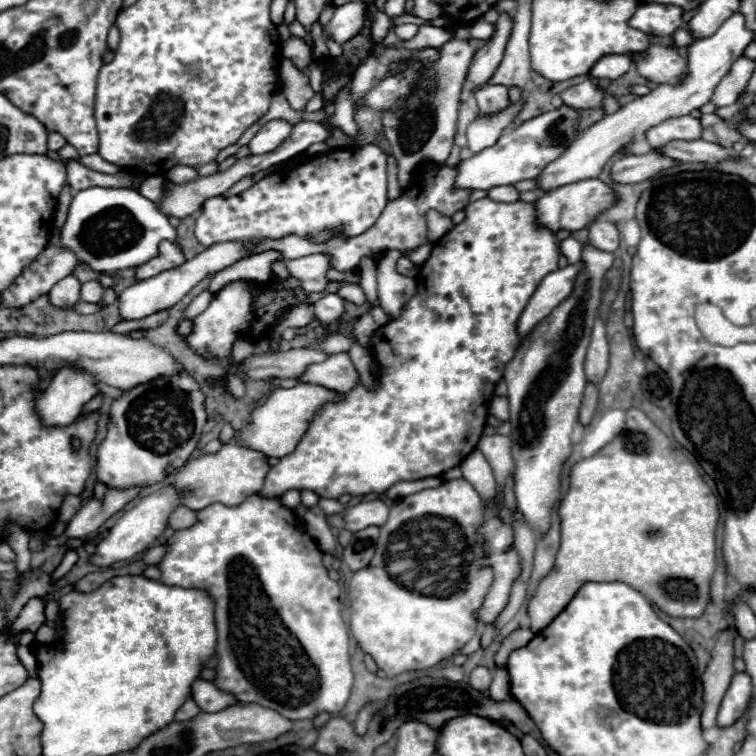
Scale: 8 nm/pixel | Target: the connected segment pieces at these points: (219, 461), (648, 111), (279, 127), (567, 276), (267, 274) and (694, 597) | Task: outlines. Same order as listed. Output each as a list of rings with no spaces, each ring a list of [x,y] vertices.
[[[226,443],[218,453],[210,453],[210,455],[202,455],[198,459],[192,459],[182,473],[178,473],[172,479],[172,485],[176,485],[178,489],[188,489],[190,493],[182,499],[182,505],[200,511],[212,503],[222,503],[226,507],[236,507],[240,505],[244,499],[256,495],[262,489],[264,477],[268,473],[270,465],[268,465],[268,457],[264,457],[264,453],[248,449],[246,445],[234,445],[234,443]]]
[[[734,13],[730,19],[724,21],[724,25],[712,37],[700,39],[700,41],[694,41],[692,45],[688,45],[688,77],[682,85],[674,85],[674,87],[658,85],[648,95],[634,99],[632,103],[620,107],[616,113],[606,115],[602,121],[584,129],[580,133],[580,137],[576,137],[576,141],[564,151],[564,157],[558,157],[556,161],[552,161],[552,165],[548,165],[542,171],[542,175],[538,177],[540,189],[552,191],[560,185],[598,177],[600,171],[604,169],[604,165],[612,159],[612,155],[616,155],[628,143],[644,141],[646,131],[650,127],[660,125],[662,121],[672,119],[672,117],[690,115],[690,111],[700,109],[704,103],[710,101],[714,87],[730,71],[732,63],[738,57],[742,57],[742,51],[746,49],[746,45],[750,41],[752,41],[752,33],[744,27],[744,17],[740,13]]]
[[[276,119],[276,121],[268,121],[258,133],[256,137],[248,143],[250,145],[250,153],[252,155],[264,155],[274,151],[280,143],[284,143],[290,133],[292,133],[292,123],[284,121],[284,119]]]
[[[580,263],[578,265],[568,265],[564,269],[548,273],[542,279],[536,293],[530,297],[524,313],[518,319],[520,339],[524,339],[534,329],[534,325],[540,323],[560,301],[564,301],[564,297],[568,297],[568,293],[572,291],[574,277],[580,269],[582,269]]]
[[[268,251],[268,253],[246,257],[244,261],[238,261],[236,265],[230,265],[228,269],[218,271],[212,277],[208,289],[210,289],[210,293],[216,293],[216,291],[220,291],[222,287],[226,287],[228,283],[232,283],[236,279],[258,281],[260,285],[264,285],[272,277],[272,267],[270,265],[276,259],[280,259],[280,253],[276,253],[276,251]]]
[[[628,409],[626,411],[626,427],[624,427],[624,435],[620,433],[612,443],[608,443],[600,453],[596,453],[590,459],[584,459],[580,463],[574,465],[572,473],[570,473],[570,489],[564,495],[562,503],[560,503],[560,517],[562,517],[562,545],[560,551],[556,555],[556,565],[554,571],[538,585],[536,595],[528,601],[528,615],[532,615],[532,631],[540,633],[544,627],[548,627],[572,601],[572,597],[578,593],[578,589],[588,583],[588,581],[622,581],[630,587],[634,587],[636,591],[644,593],[660,611],[664,611],[670,617],[700,617],[708,605],[710,599],[710,579],[714,575],[716,569],[716,525],[718,525],[718,499],[712,493],[710,485],[704,481],[704,477],[700,475],[700,471],[696,469],[696,465],[682,455],[678,449],[674,449],[672,441],[640,411],[640,409]]]

